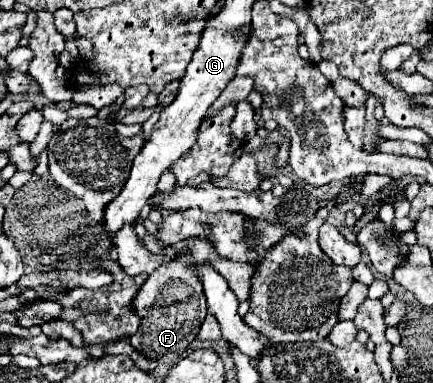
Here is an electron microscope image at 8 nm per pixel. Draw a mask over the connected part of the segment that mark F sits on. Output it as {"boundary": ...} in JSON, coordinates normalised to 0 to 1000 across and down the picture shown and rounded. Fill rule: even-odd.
{"boundary":[[[420,658],[406,679],[360,700],[360,710],[342,721],[314,762],[305,809],[323,825],[323,851],[314,872],[296,872],[300,903],[346,940],[365,940],[379,956],[402,956],[453,883],[476,830],[476,778],[457,705],[443,684],[443,663]]]}

